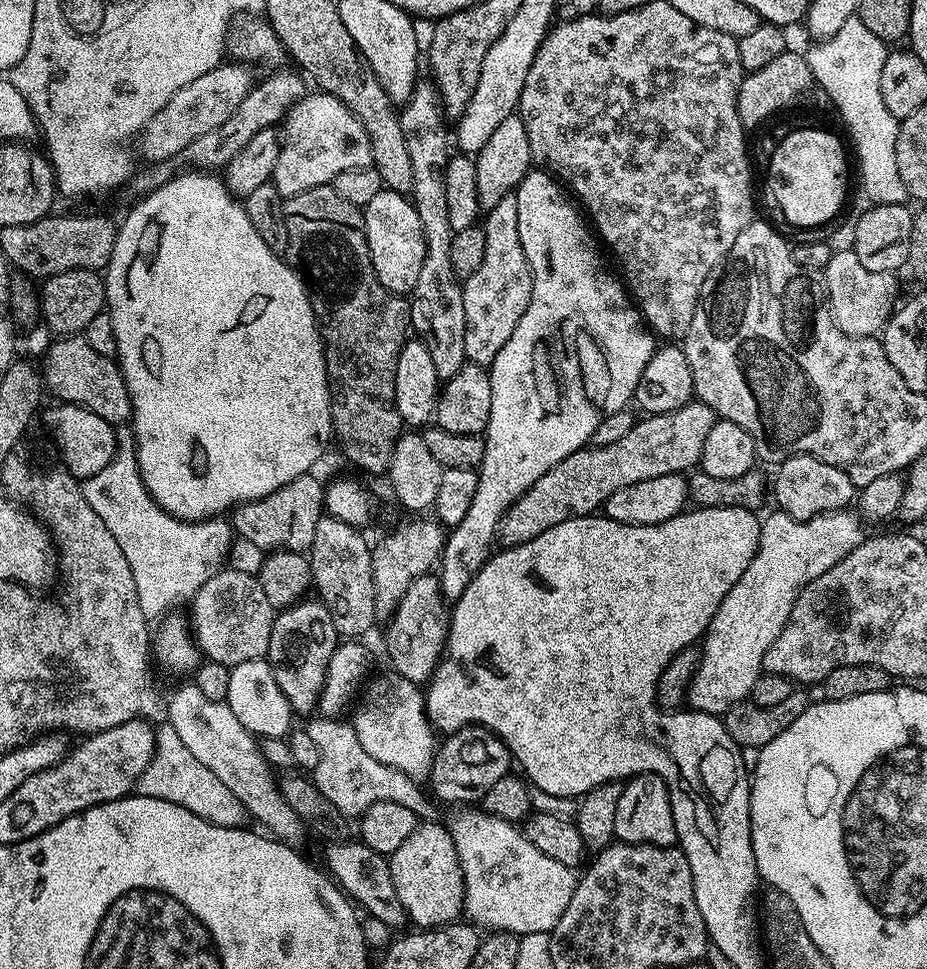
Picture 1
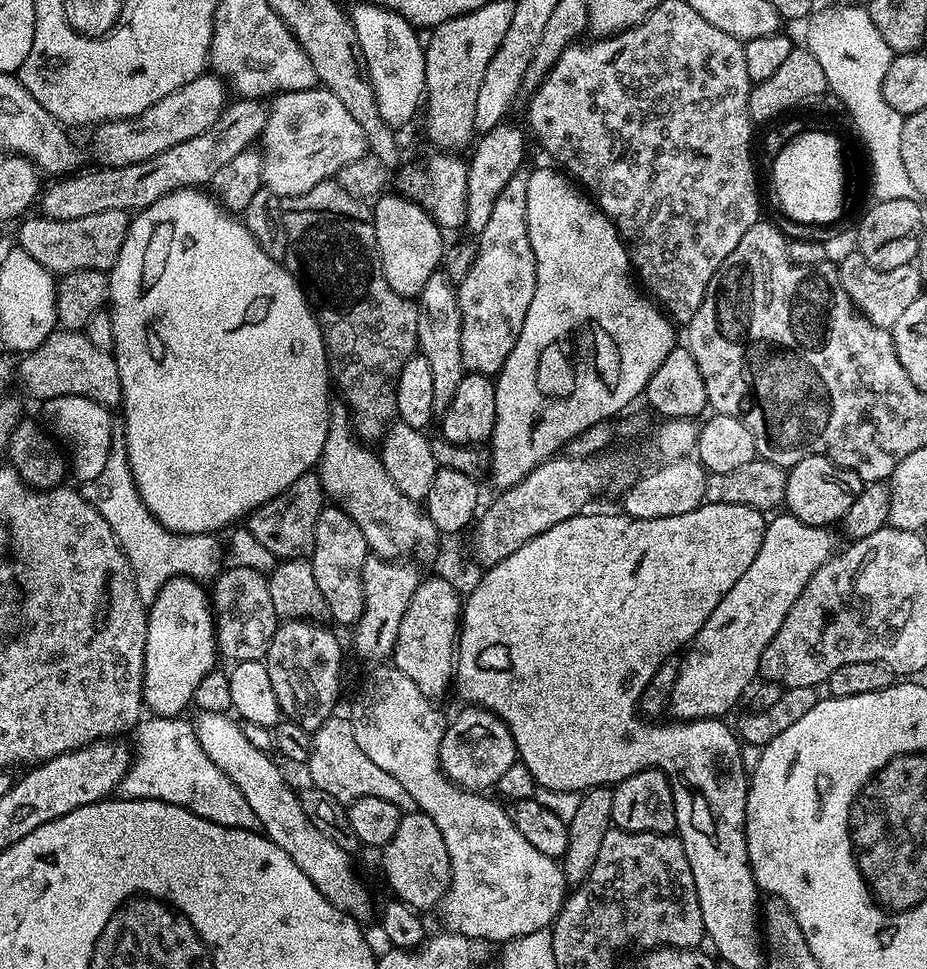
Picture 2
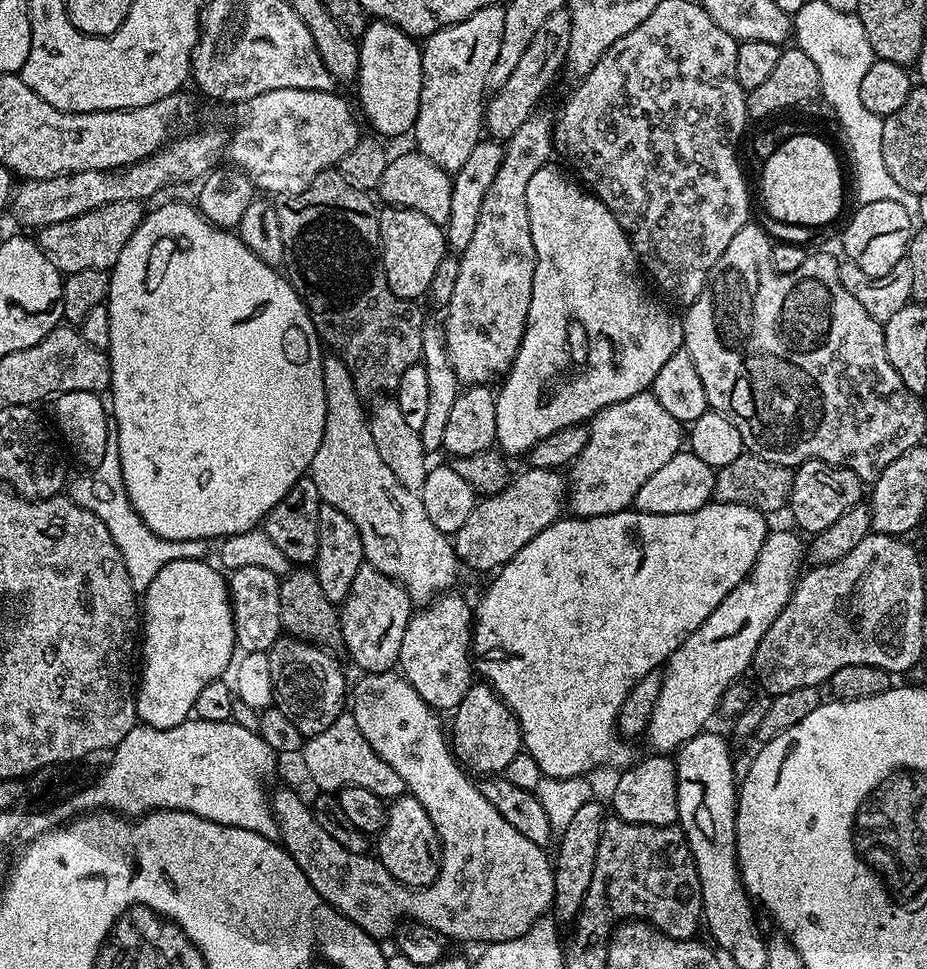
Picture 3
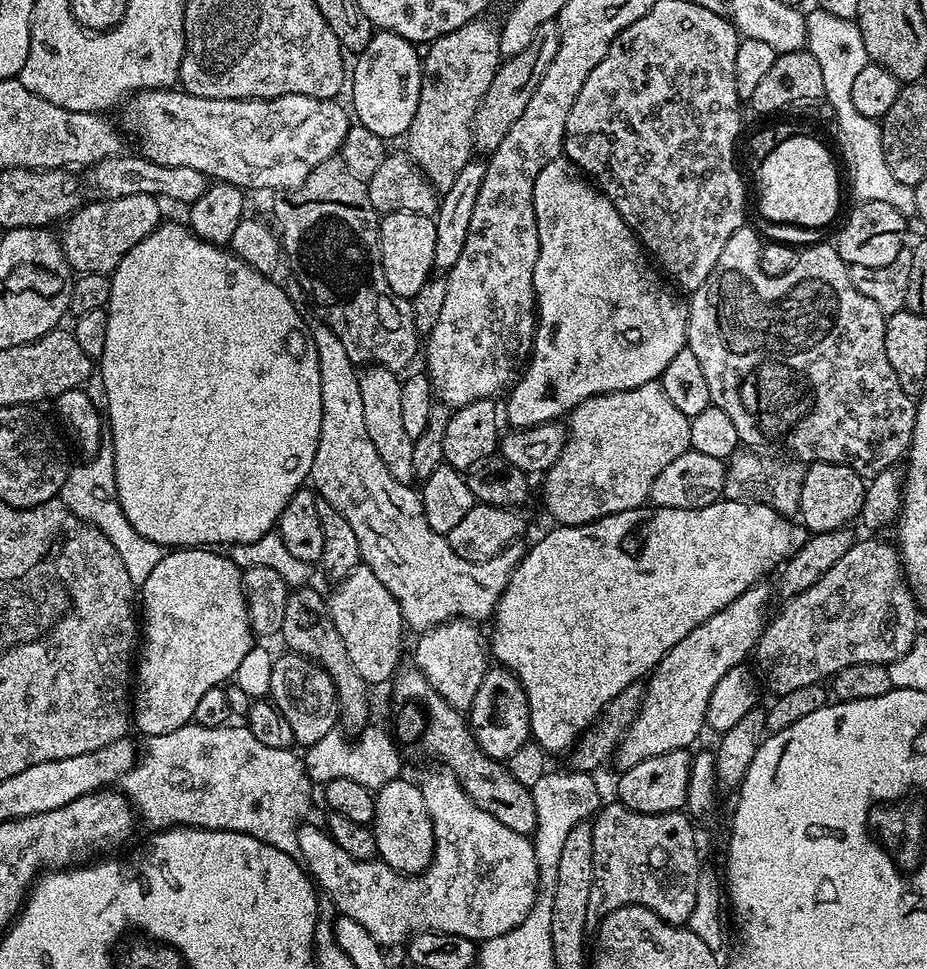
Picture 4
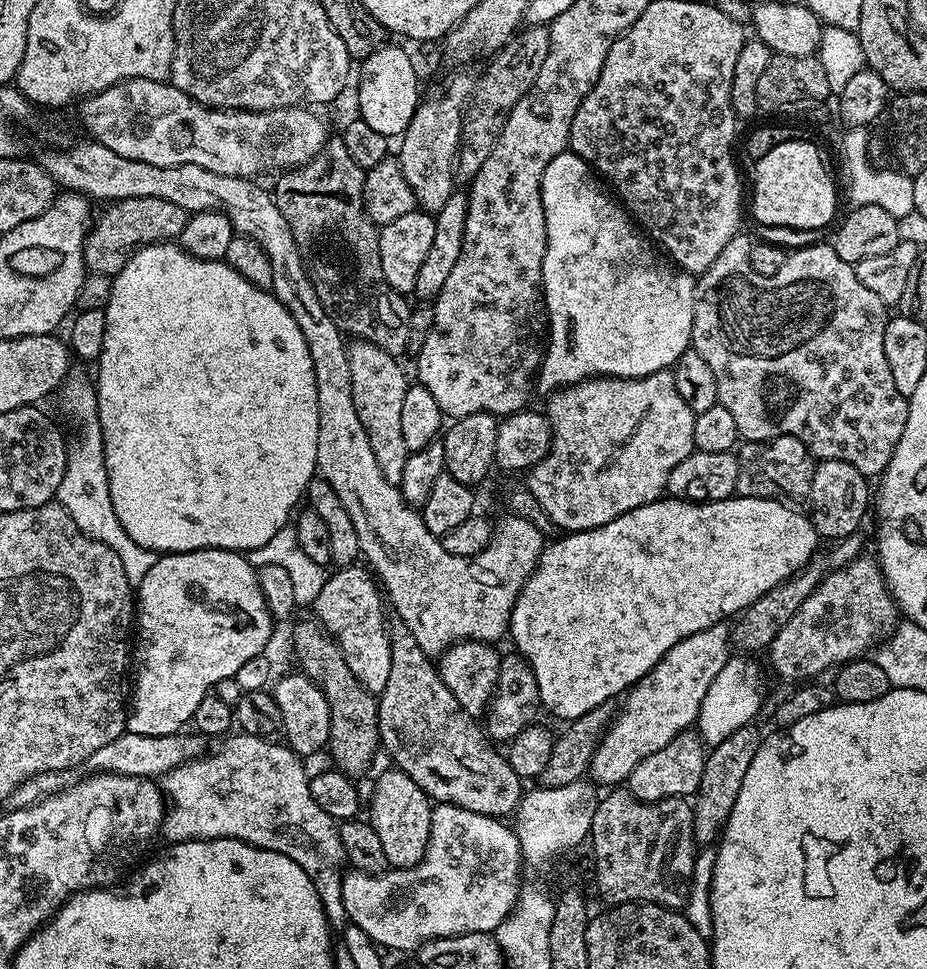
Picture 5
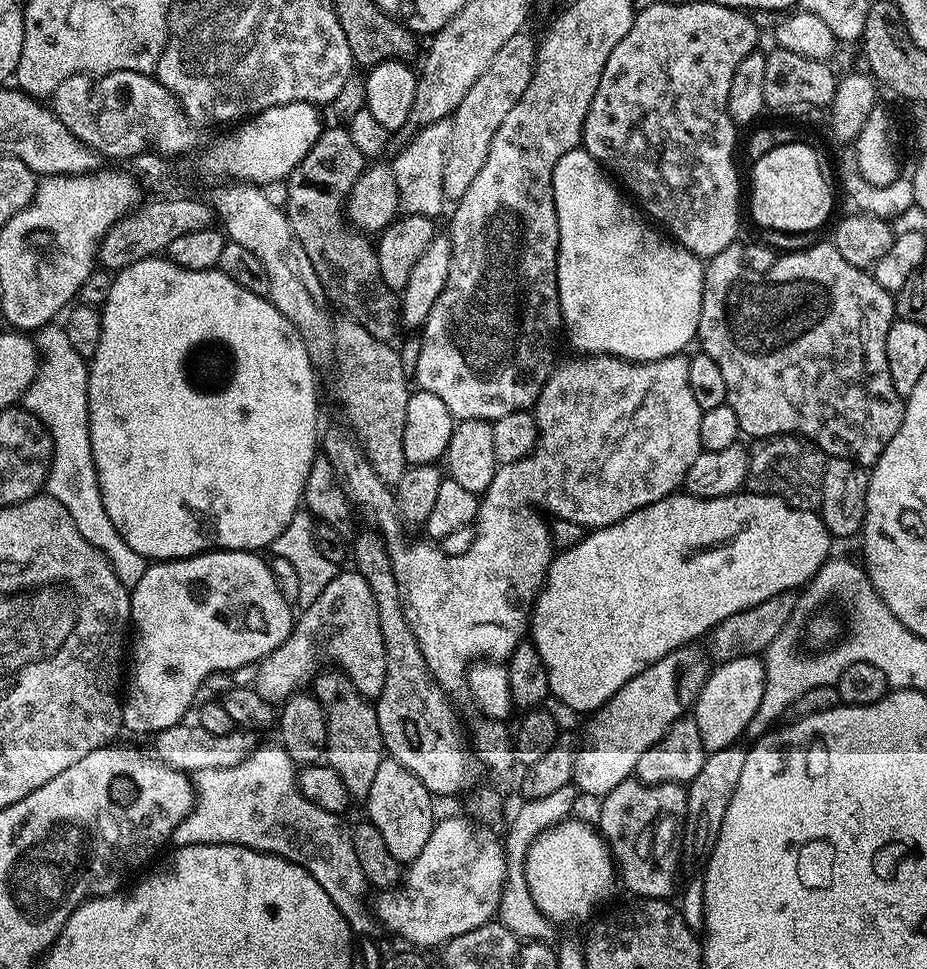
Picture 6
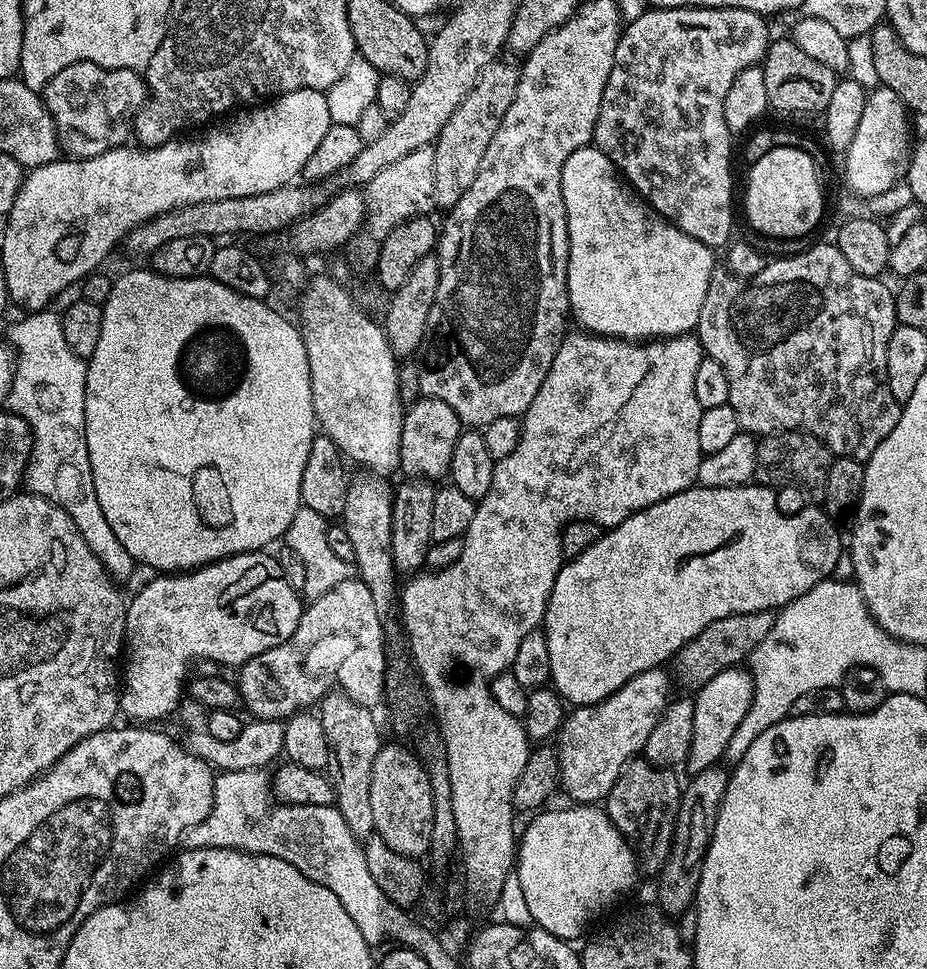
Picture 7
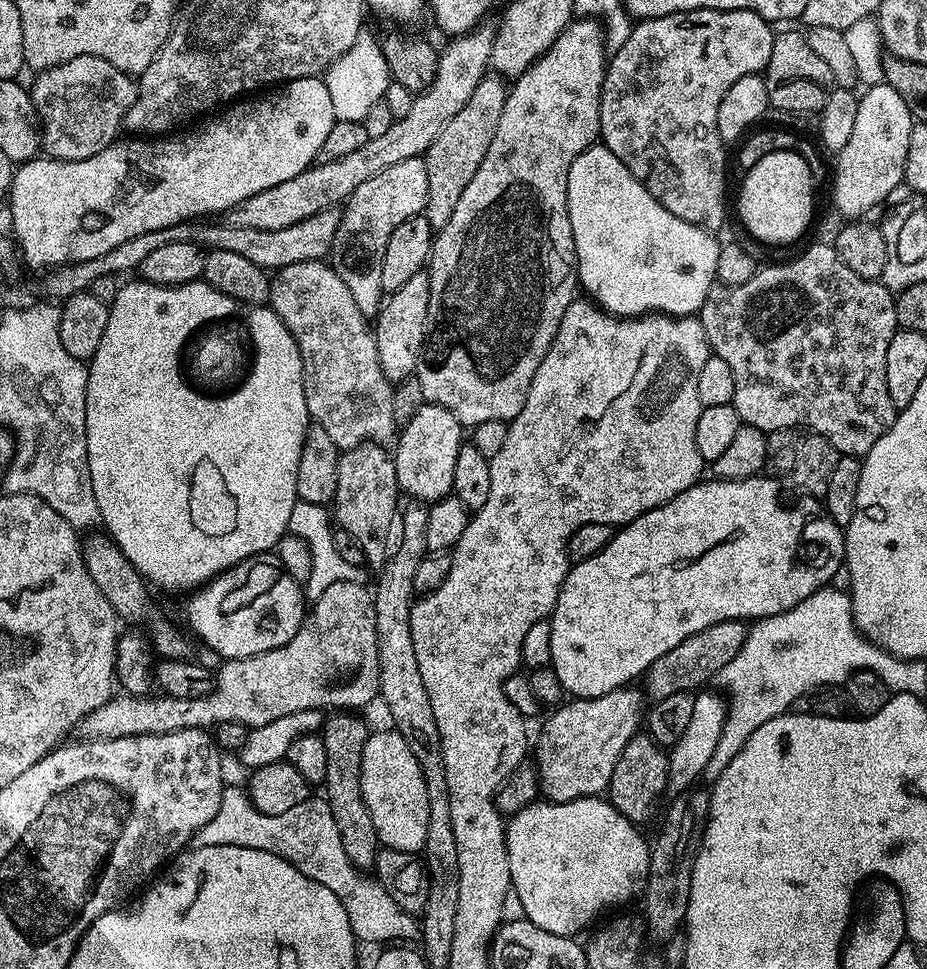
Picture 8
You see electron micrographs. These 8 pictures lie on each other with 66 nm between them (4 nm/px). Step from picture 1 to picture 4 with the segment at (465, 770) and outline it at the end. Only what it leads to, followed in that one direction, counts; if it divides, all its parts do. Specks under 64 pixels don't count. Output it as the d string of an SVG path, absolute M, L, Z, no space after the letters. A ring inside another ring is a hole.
M503 666L489 667L486 678L482 678L482 686L478 686L478 694L474 696L470 716L473 721L476 719L480 723L471 725L478 746L494 760L507 762L519 747L527 744L532 735L526 690L519 678Z

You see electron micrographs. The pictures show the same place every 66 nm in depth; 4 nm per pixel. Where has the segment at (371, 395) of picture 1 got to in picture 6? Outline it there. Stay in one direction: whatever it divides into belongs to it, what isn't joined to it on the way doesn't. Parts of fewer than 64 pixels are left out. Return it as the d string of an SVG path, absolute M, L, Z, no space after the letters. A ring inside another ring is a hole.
M325 127L321 131L318 142L308 149L306 158L298 162L298 166L288 175L286 187L288 197L282 200L282 207L288 214L288 221L298 238L302 242L302 250L306 250L306 258L314 262L318 278L324 284L325 293L329 297L340 299L340 304L345 308L347 315L361 324L374 338L391 341L396 328L400 323L400 298L392 291L386 282L382 282L382 270L378 270L378 254L376 245L365 233L355 229L346 222L346 201L354 182L364 173L366 157L358 146L354 146L354 138L350 138L347 127L340 128Z

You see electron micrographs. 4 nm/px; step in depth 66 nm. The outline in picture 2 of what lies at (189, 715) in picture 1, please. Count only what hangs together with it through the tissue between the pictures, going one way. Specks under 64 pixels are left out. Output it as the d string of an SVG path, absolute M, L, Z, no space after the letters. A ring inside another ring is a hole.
M223 712L195 713L194 731L202 750L242 790L246 802L250 802L250 808L256 815L257 825L262 829L274 846L282 846L290 858L294 858L298 870L318 886L318 890L324 895L339 912L344 912L357 922L368 920L372 916L372 896L368 893L366 885L360 881L358 873L352 869L353 857L338 842L330 842L310 818L306 818L306 810L302 810L302 802L298 798L297 789L291 788L284 781L284 772L271 760L272 756L267 752L258 750L250 744L240 724L231 715Z

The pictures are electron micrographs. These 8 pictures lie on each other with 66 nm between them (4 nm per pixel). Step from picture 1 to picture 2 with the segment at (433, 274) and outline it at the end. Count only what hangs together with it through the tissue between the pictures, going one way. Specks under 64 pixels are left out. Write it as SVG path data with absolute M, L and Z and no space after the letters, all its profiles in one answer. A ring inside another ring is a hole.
M437 270L422 286L416 309L418 310L418 342L416 347L419 355L426 358L430 366L430 379L434 390L433 413L443 414L446 406L450 406L450 398L454 398L459 383L466 375L462 362L460 342L460 307L456 297L457 285Z

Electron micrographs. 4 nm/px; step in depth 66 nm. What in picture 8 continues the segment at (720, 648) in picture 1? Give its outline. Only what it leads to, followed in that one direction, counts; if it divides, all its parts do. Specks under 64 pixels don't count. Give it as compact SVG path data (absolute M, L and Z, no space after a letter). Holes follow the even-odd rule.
M625 686L623 688L616 688L610 694L606 694L605 696L595 696L589 700L582 700L579 698L569 699L567 702L561 703L559 707L553 711L557 712L545 722L544 729L540 732L540 741L538 741L537 744L535 741L534 744L534 763L539 772L539 791L543 793L544 796L545 794L548 795L545 797L547 797L551 803L566 803L574 799L585 799L587 796L599 797L601 794L607 793L610 774L614 774L614 766L618 766L618 758L622 754L622 750L626 750L626 742L630 742L630 738L634 738L641 731L642 708L640 712L640 696L642 697L642 692L639 687Z

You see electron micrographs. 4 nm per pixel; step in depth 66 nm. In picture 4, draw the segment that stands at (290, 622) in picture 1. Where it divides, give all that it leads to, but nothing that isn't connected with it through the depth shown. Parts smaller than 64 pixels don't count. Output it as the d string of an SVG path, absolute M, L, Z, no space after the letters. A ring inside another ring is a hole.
M285 651L283 655L277 655L273 659L267 695L282 714L282 718L286 718L290 730L294 730L296 744L309 746L338 728L338 694L334 690L330 674L326 674L326 670L319 668L313 660L308 660L297 652Z

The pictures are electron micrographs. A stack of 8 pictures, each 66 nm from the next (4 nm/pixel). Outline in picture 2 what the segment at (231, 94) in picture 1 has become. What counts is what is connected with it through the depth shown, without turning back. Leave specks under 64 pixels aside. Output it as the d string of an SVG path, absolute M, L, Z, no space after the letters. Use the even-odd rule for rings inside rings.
M205 74L194 78L194 82L186 82L186 86L166 94L166 98L154 102L154 106L142 114L127 120L106 120L99 125L92 136L95 163L106 168L121 168L134 162L146 162L146 158L154 158L154 154L162 154L162 150L170 150L170 146L178 146L178 142L186 142L186 138L195 138L202 130L210 130L229 100L229 89L219 76Z

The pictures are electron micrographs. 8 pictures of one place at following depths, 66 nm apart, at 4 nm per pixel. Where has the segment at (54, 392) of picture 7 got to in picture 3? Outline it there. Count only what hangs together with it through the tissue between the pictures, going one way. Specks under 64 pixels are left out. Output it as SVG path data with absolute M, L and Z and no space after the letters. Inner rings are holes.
M119 482L113 484L76 484L70 488L72 501L82 510L90 510L94 518L98 518L106 530L110 530L110 538L114 538L114 546L122 554L122 562L126 562L126 570L130 574L130 582L137 594L142 594L154 582L154 574L166 566L166 562L175 560L203 560L206 548L203 540L167 540L150 530L146 522L134 510L130 498L126 494L126 486Z

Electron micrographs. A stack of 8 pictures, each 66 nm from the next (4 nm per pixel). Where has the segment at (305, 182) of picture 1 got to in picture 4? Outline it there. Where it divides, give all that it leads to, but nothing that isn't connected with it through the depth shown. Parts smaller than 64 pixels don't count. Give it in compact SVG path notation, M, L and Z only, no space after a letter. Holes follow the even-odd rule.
M147 88L145 92L137 92L129 96L127 100L123 101L120 110L119 127L125 133L128 131L130 135L136 136L137 142L140 143L140 148L138 148L139 155L143 156L144 159L154 162L158 166L170 166L171 168L174 166L190 166L190 170L198 170L202 175L211 178L213 181L221 180L245 190L251 190L251 188L283 190L285 188L302 186L302 182L306 182L306 178L310 178L310 170L314 170L314 166L326 162L326 158L339 153L350 127L349 113L346 111L346 108L346 113L344 113L344 108L340 105L340 102L323 100L322 98L310 98L306 94L286 94L273 100L227 100L226 98L214 98L211 100L210 98L198 98L194 94L183 90Z

